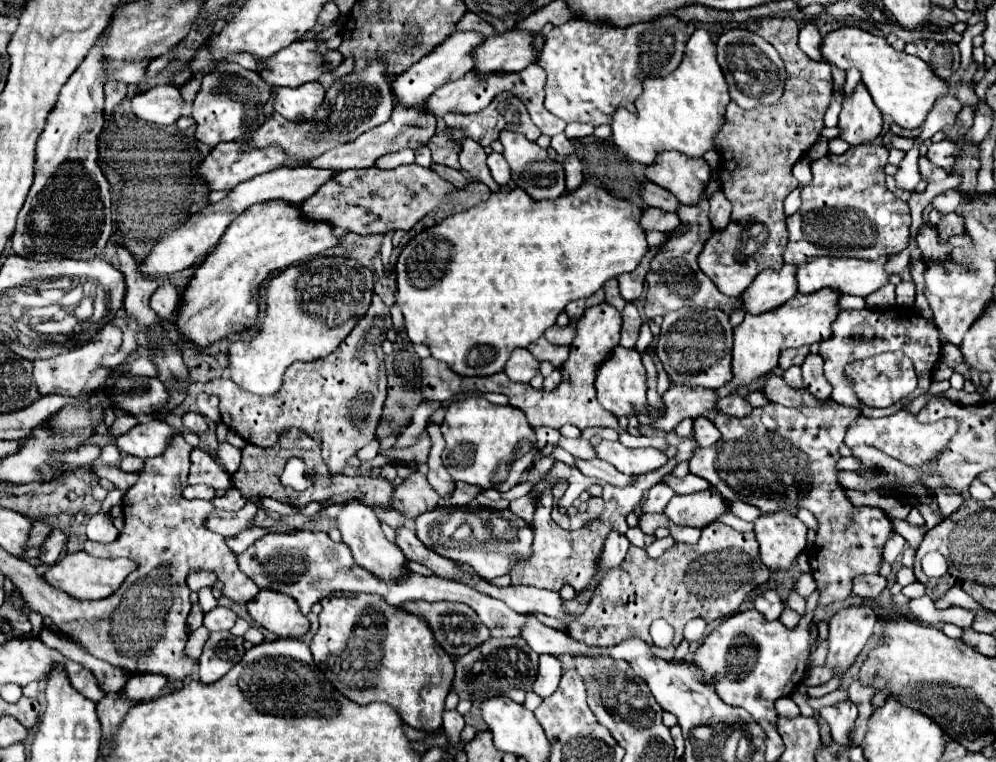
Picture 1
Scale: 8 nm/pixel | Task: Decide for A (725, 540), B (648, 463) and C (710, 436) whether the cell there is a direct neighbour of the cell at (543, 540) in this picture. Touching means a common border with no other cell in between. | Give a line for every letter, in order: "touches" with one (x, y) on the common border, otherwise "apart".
A: touches (595, 579)
B: touches (654, 470)
C: touches (695, 440)

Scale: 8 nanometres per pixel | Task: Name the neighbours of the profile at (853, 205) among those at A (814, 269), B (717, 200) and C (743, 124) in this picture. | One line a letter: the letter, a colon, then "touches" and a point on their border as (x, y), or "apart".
A: touches (845, 257)
B: apart
C: touches (787, 241)

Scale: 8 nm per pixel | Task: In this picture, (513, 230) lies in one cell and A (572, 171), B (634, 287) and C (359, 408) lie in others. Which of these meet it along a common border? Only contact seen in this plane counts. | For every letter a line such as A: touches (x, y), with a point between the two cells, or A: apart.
A: touches (575, 189)
B: touches (636, 267)
C: touches (395, 287)

